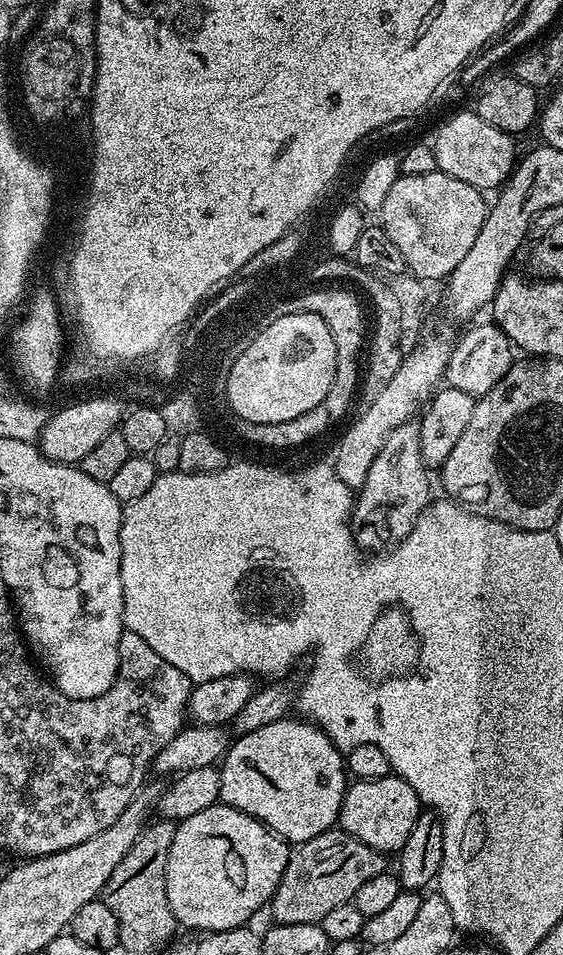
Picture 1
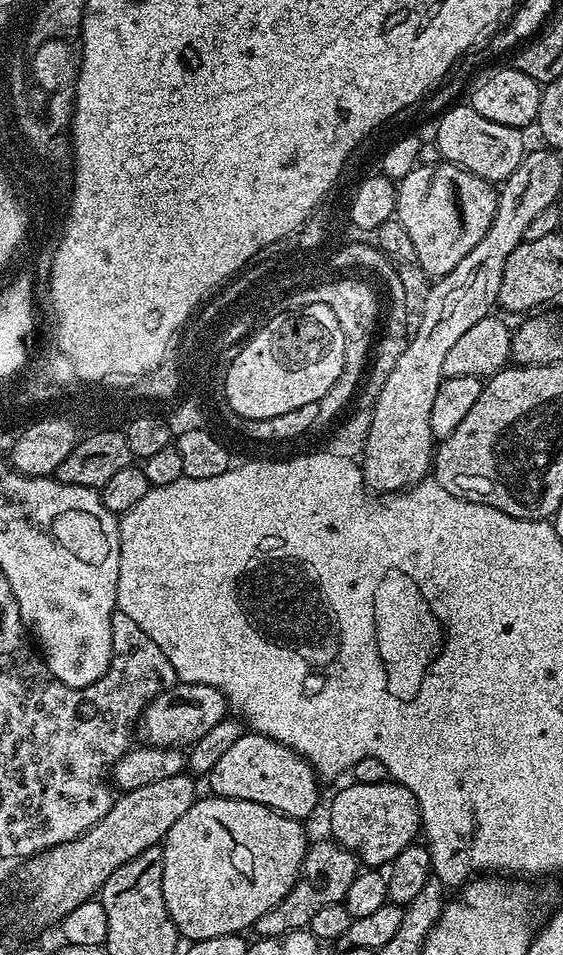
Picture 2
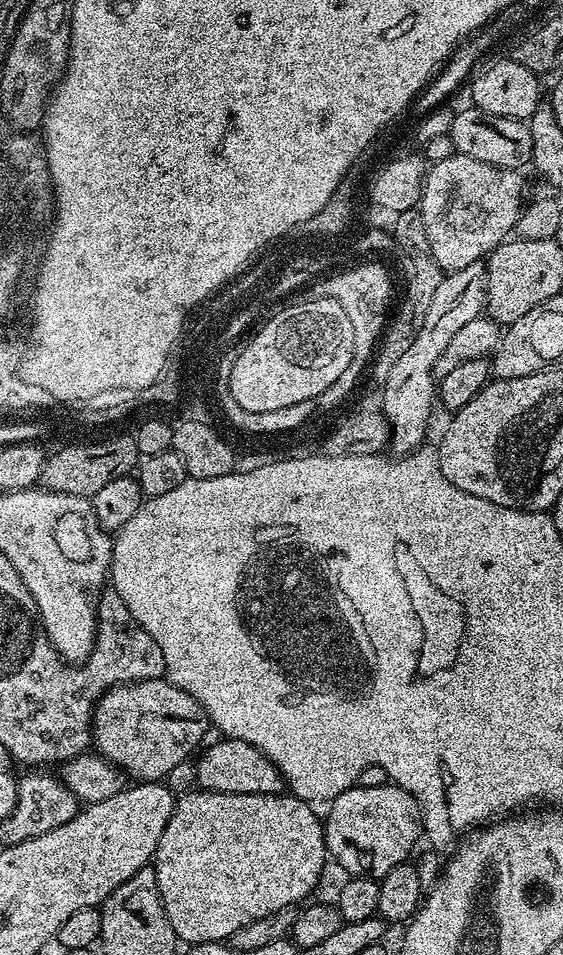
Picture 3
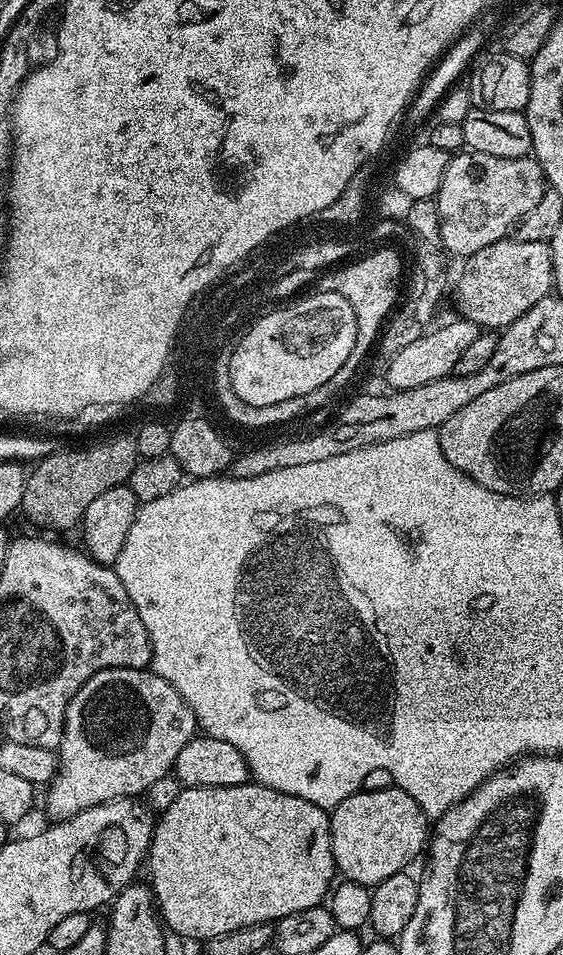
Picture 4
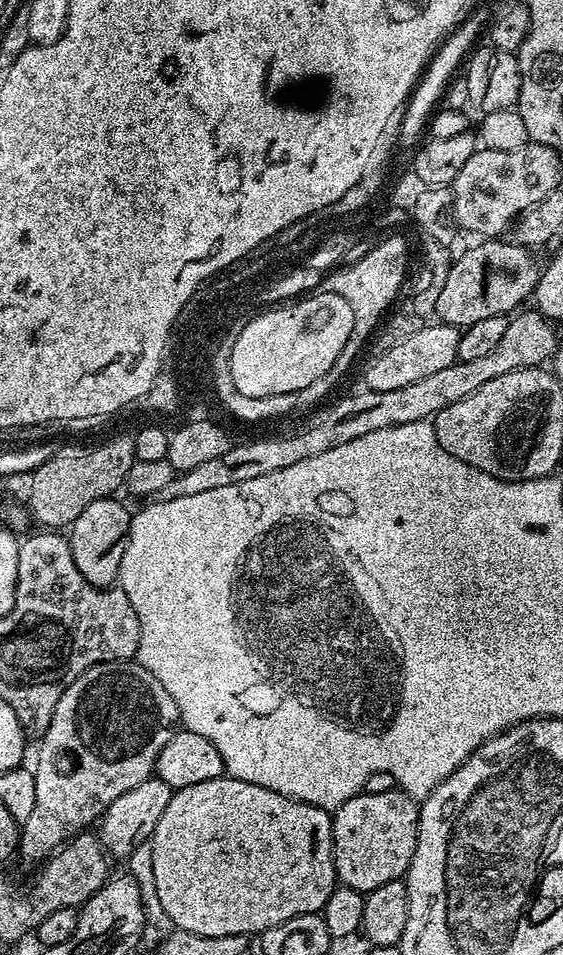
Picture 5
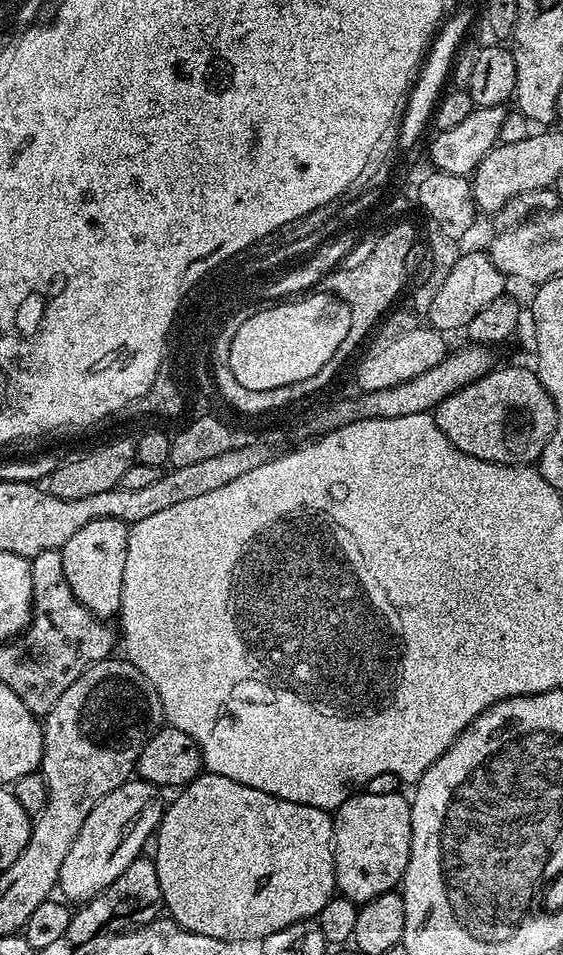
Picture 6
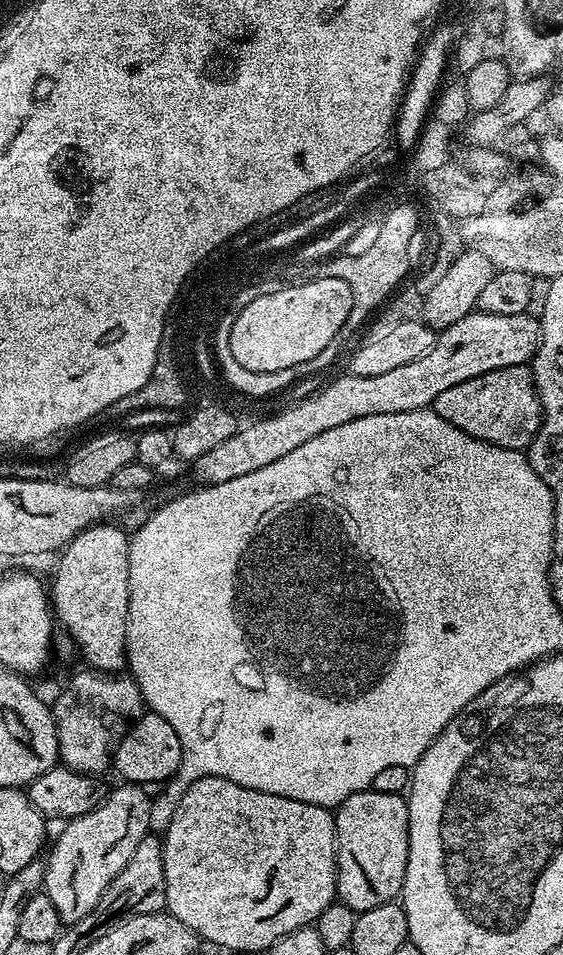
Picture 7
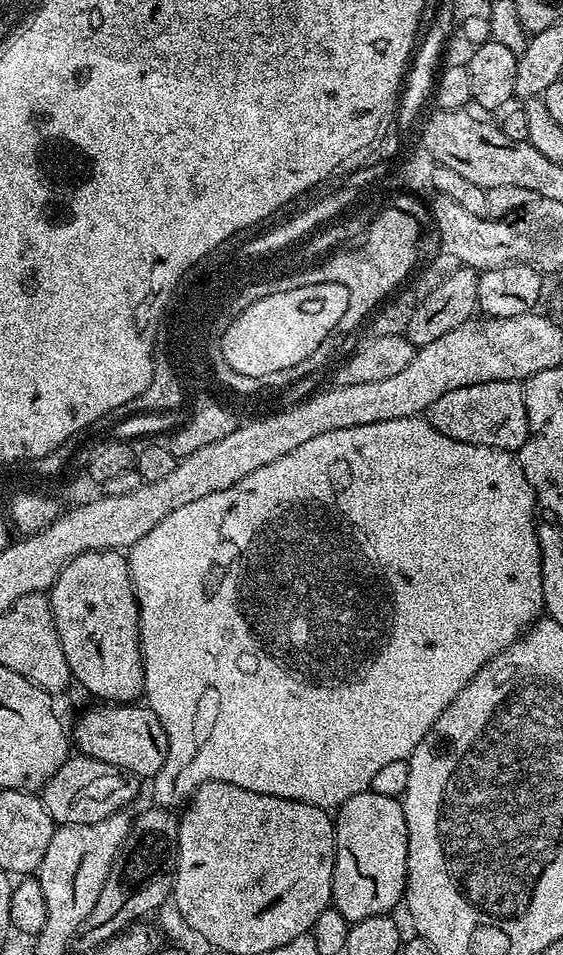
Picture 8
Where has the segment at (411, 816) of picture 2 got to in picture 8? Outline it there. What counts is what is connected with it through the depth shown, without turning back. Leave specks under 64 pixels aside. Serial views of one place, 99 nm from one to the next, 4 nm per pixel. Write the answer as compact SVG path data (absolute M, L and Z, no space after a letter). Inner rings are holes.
M371 790L359 792L354 794L354 798L350 798L345 804L340 805L334 816L334 823L336 825L336 865L332 875L332 904L349 922L389 915L393 911L392 907L403 901L404 888L408 884L408 831L406 830L406 814L403 803L397 797L378 794Z

